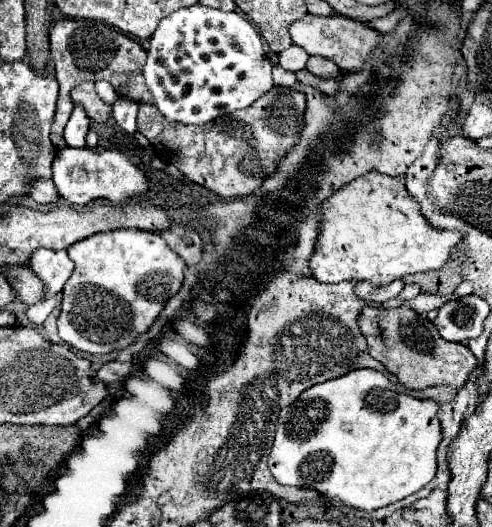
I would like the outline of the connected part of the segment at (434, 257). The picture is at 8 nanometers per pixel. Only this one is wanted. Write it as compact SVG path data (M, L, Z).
M367 172L355 178L351 184L335 192L321 208L323 222L315 254L311 258L313 276L319 282L343 282L343 280L367 280L375 286L383 286L407 274L439 270L451 258L453 248L463 240L459 230L441 230L431 226L421 214L419 202L407 192L405 178L391 178L381 172Z

